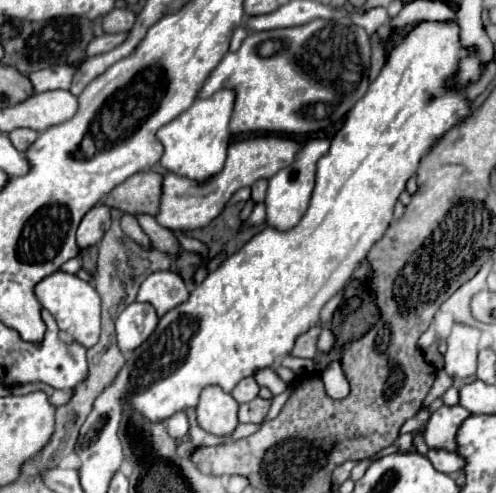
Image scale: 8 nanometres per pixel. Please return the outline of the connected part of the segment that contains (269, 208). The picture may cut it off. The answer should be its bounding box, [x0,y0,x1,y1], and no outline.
[264,139,330,229]

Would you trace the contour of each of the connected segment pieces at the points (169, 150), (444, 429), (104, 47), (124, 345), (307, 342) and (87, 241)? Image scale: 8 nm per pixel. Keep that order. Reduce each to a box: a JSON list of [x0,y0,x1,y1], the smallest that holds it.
[[158,89,234,181],[426,405,468,451],[86,33,126,57],[116,301,158,353],[292,325,322,359],[76,203,110,247]]

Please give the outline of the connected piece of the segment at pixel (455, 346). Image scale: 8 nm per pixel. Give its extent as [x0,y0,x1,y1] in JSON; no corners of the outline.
[444,323,480,381]

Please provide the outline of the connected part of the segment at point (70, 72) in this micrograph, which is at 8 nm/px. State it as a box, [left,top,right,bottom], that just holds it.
[28,63,78,93]

